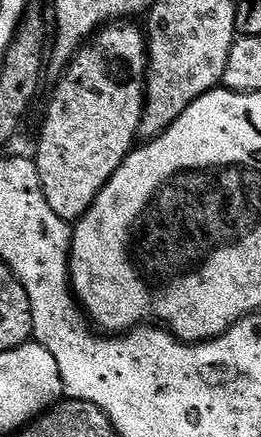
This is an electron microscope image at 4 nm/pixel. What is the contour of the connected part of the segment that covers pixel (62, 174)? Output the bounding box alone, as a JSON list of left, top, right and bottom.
[33,21,147,221]

